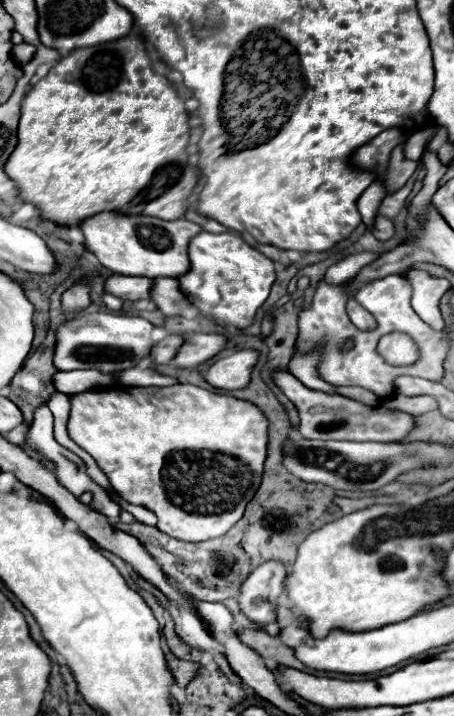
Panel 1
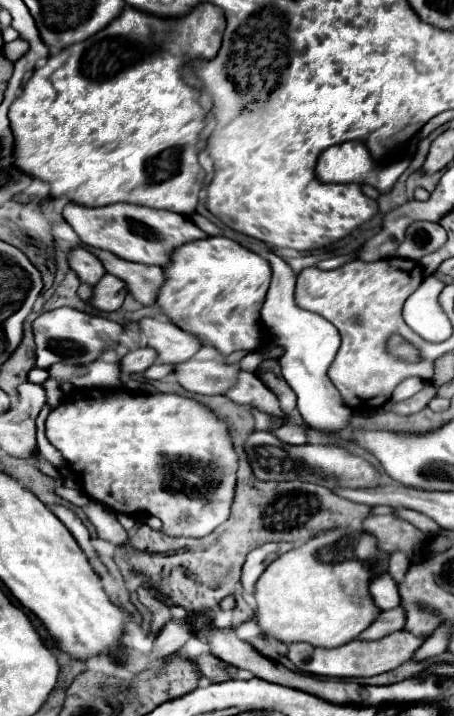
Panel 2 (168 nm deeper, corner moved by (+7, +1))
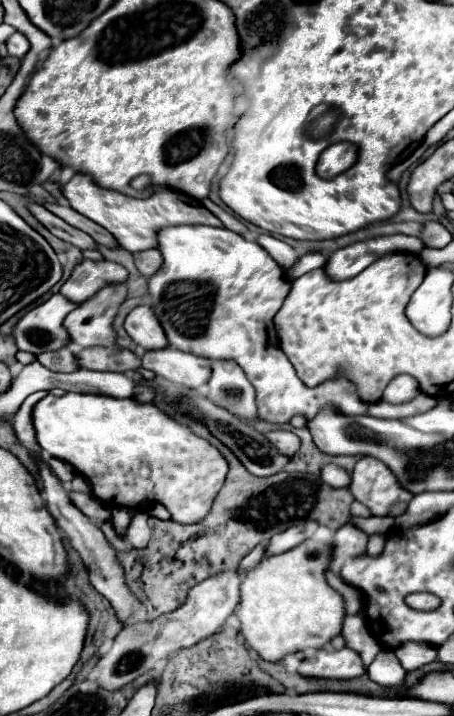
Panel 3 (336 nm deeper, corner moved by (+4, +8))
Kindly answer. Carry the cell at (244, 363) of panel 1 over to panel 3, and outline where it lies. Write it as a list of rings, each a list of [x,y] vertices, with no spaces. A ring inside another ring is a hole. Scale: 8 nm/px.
[[[172,347],[160,351],[146,351],[142,355],[142,367],[150,369],[158,377],[168,379],[190,389],[200,389],[210,379],[210,361],[192,353],[184,353]]]

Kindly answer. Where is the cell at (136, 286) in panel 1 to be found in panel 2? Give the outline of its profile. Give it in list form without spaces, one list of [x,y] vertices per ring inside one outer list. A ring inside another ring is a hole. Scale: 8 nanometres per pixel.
[[[105,274],[95,290],[93,290],[93,300],[91,304],[103,312],[113,312],[113,310],[119,310],[125,296],[127,296],[127,286],[125,282],[121,282],[121,278],[113,276],[113,274]]]

